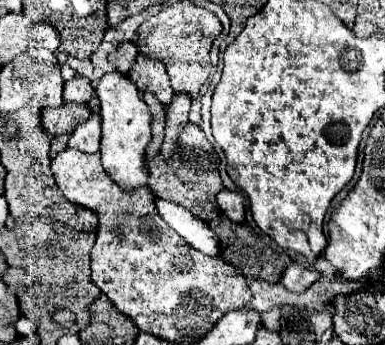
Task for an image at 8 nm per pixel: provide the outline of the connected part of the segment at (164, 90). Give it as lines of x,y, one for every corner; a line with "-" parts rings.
138,53
136,63
128,71
128,77
138,87
140,93
152,91
164,105
168,105
172,101
174,91
170,87
170,77
166,73
164,63
160,63
156,59
148,59
146,55

